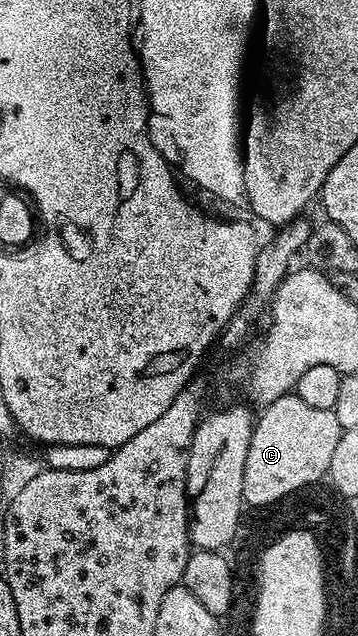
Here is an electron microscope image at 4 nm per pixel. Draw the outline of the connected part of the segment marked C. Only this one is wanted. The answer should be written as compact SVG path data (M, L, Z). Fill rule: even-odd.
M294 392L266 403L260 410L263 411L258 411L255 431L249 440L249 456L245 456L243 500L248 507L255 502L271 502L271 498L295 490L305 480L322 479L341 433L333 410L313 408Z

